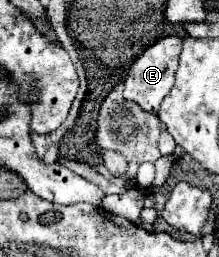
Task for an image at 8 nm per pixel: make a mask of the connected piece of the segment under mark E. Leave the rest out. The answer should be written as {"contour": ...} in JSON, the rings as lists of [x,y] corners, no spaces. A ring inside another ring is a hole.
{"contour":[[[166,36],[154,42],[150,48],[146,48],[130,66],[126,78],[124,78],[124,98],[140,104],[148,112],[156,112],[162,104],[162,100],[168,96],[168,90],[174,86],[174,74],[178,70],[178,58],[182,50],[182,38],[180,36]]]}

